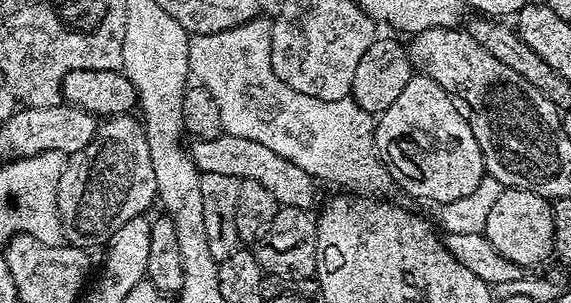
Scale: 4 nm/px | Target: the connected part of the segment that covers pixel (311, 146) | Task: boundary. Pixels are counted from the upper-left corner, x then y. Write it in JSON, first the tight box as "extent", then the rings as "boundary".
{"extent":[189,19,397,197],"boundary":[[[263,19],[189,39],[191,76],[199,79],[198,87],[213,94],[221,110],[224,133],[263,143],[281,158],[289,158],[293,166],[301,166],[316,181],[340,184],[340,189],[360,196],[390,197],[397,185],[387,165],[377,162],[376,117],[350,98],[313,98],[281,82],[271,61],[271,20]]]}

